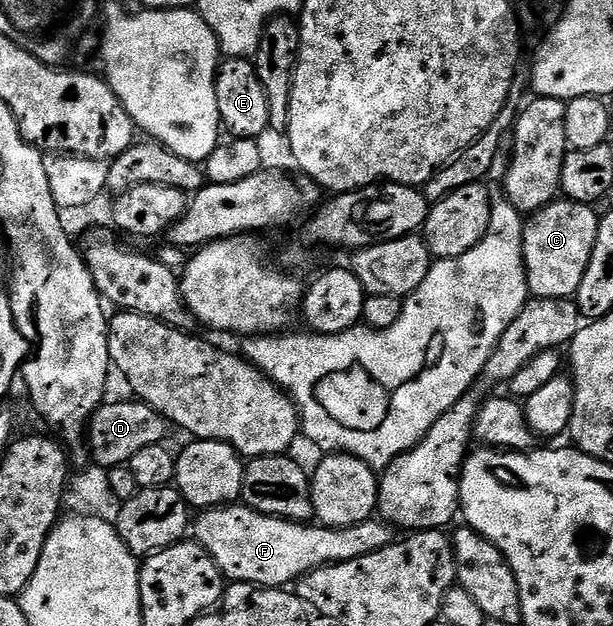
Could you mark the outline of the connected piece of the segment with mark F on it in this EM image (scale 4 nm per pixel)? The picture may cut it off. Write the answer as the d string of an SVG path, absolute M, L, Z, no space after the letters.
M233 504L199 511L194 518L194 540L218 564L225 579L284 588L320 566L358 560L358 556L370 556L370 552L386 548L394 540L394 530L376 516L362 524L335 530L333 526L288 522L285 518L260 514L243 504Z

